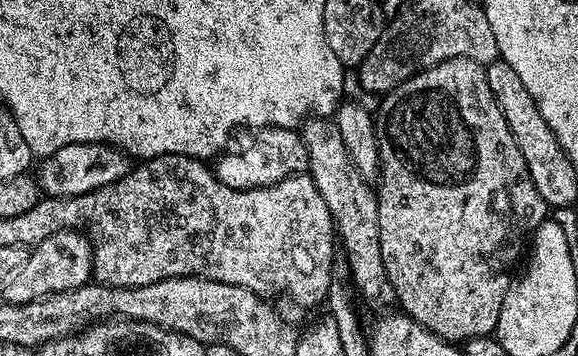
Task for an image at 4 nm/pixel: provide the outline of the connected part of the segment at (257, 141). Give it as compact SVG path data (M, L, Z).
M286 126L240 129L232 137L229 148L218 155L213 169L221 184L234 190L254 190L256 186L272 186L293 174L301 174L307 170L307 149L303 143L303 135L298 129Z

